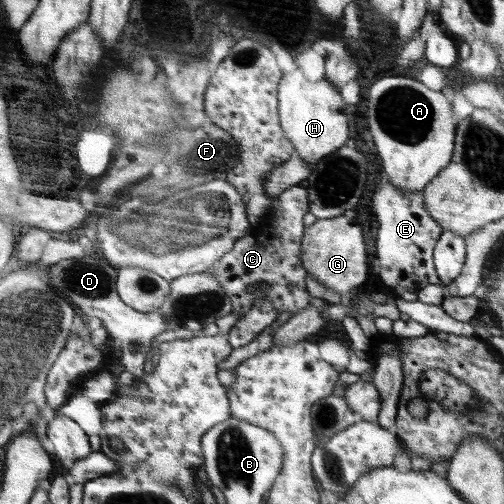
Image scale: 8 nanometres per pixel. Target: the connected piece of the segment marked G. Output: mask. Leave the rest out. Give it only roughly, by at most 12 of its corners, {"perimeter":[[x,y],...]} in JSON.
{"perimeter":[[317,219],[302,265],[338,294],[368,278],[361,222]]}

